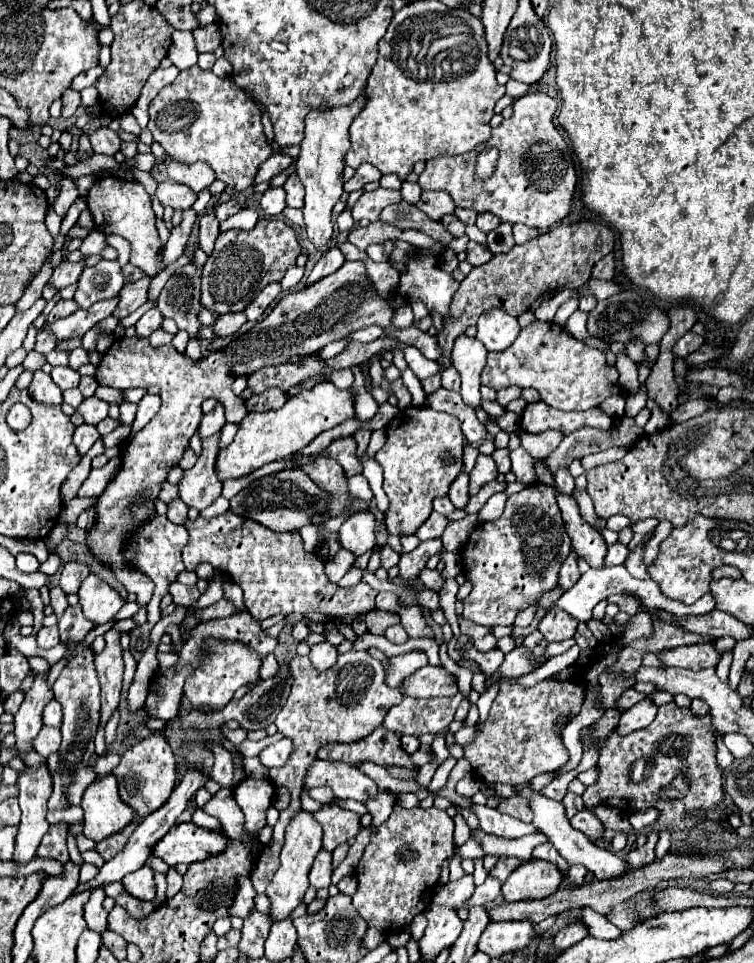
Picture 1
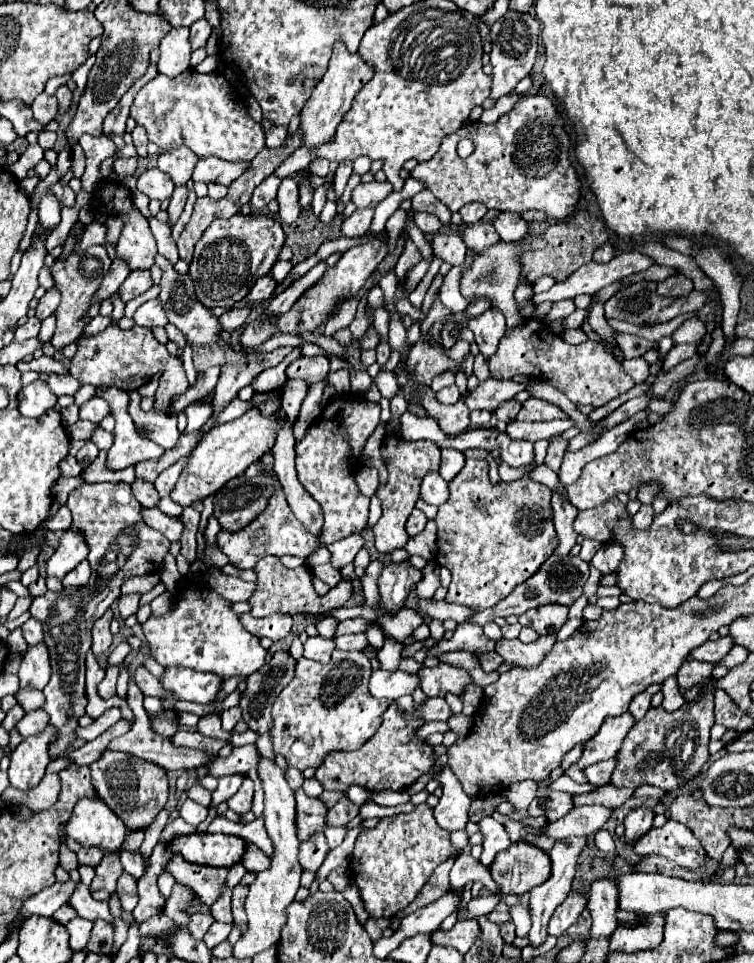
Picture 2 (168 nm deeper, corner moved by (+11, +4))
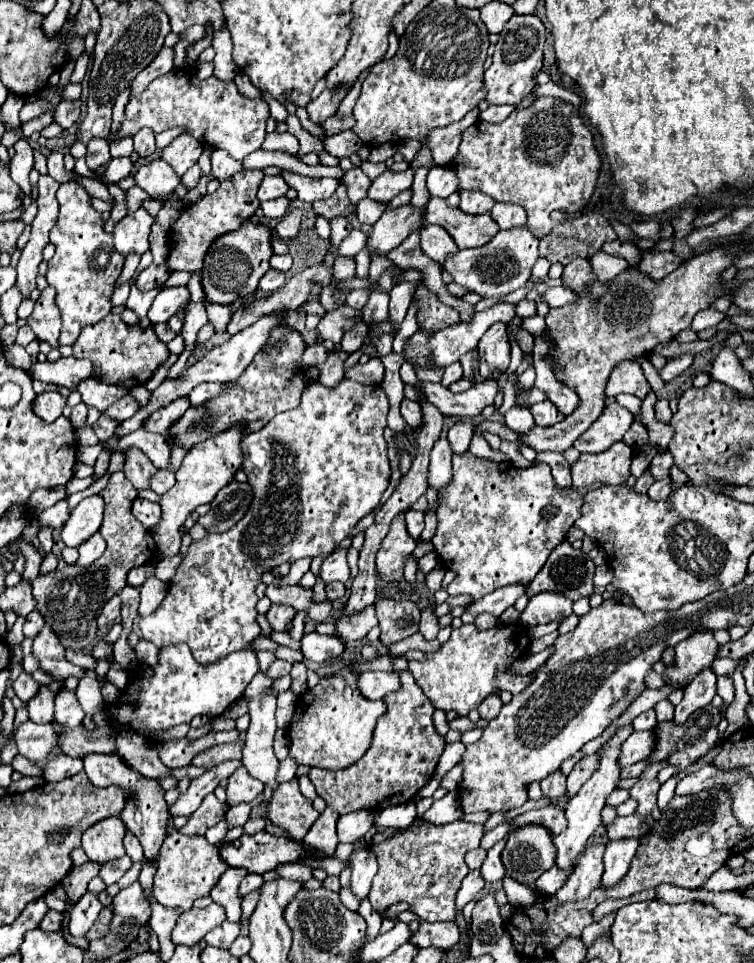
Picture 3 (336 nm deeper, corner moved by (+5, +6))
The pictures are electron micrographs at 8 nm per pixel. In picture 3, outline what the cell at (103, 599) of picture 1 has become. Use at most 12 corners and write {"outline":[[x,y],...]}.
{"outline":[[94,532],[78,546],[76,566],[88,566],[106,550],[106,540]]}

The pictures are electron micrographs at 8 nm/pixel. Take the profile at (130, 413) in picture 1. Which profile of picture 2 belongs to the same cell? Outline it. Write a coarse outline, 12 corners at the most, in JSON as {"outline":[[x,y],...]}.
{"outline":[[130,392],[128,414],[138,428],[154,428],[152,440],[164,450],[178,446],[176,412],[144,412]]}

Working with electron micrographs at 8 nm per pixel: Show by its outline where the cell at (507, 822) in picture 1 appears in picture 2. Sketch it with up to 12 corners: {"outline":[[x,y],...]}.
{"outline":[[492,816],[478,822],[484,836],[480,862],[490,866],[510,846],[504,824]]}

